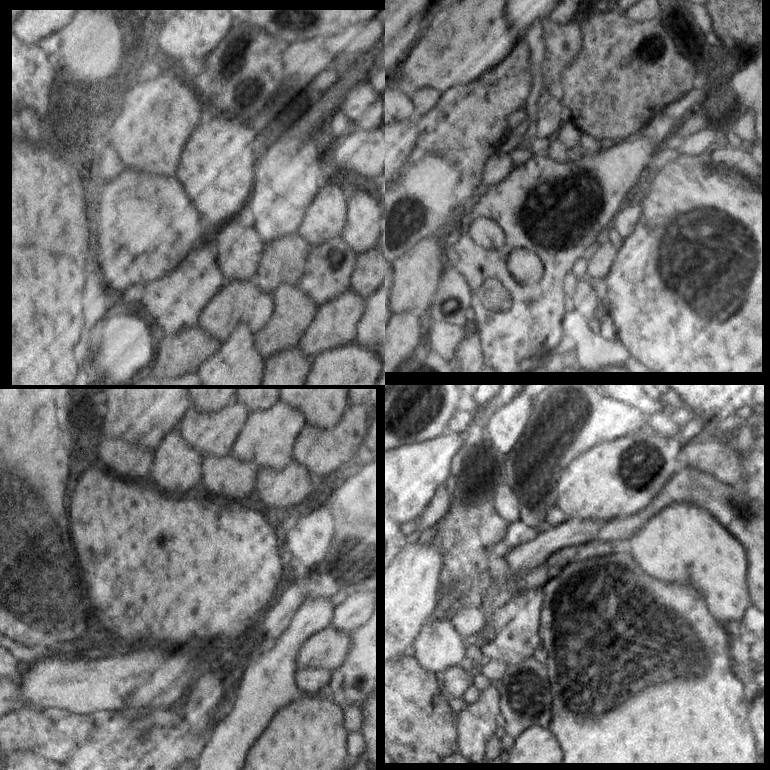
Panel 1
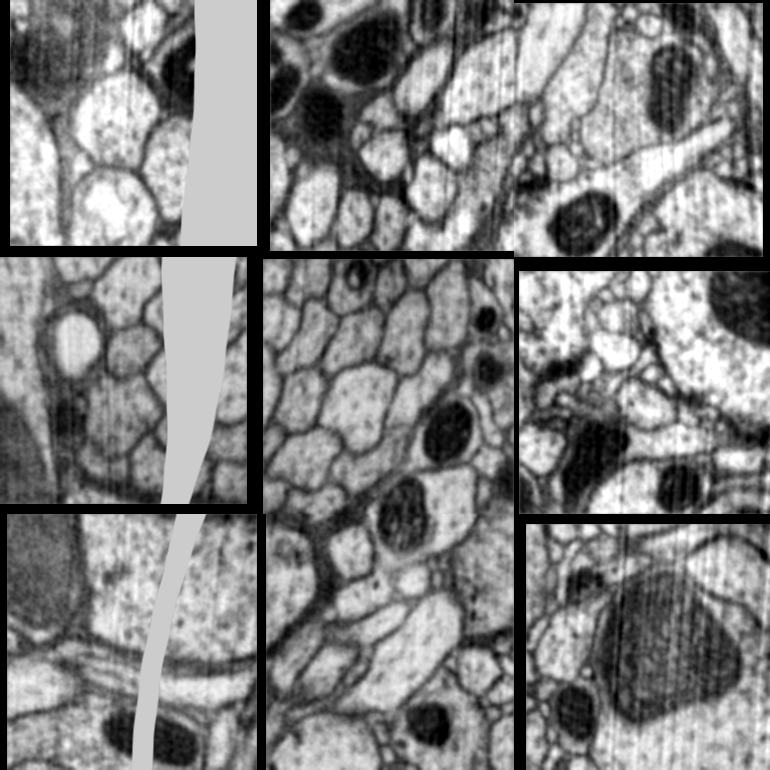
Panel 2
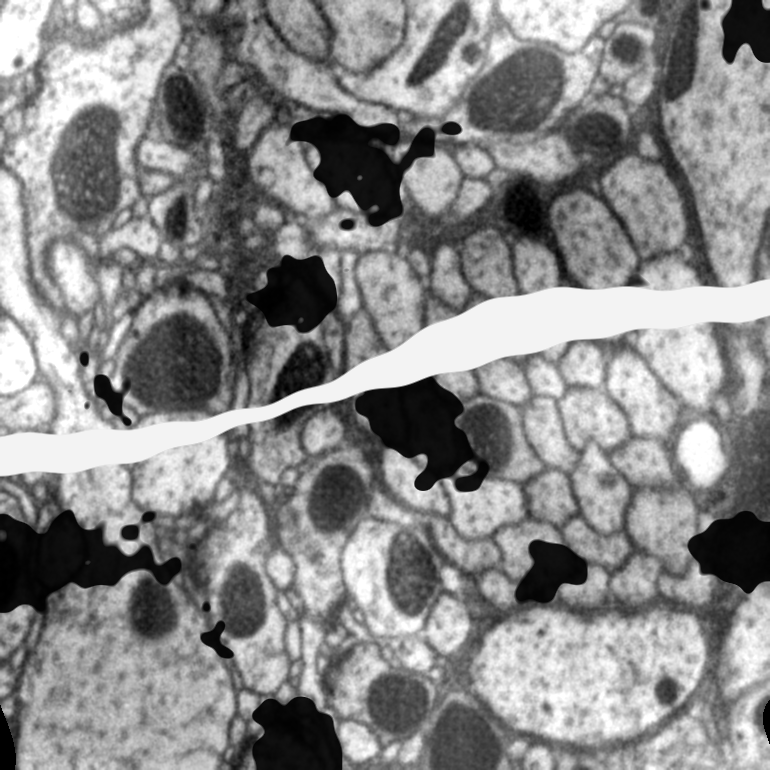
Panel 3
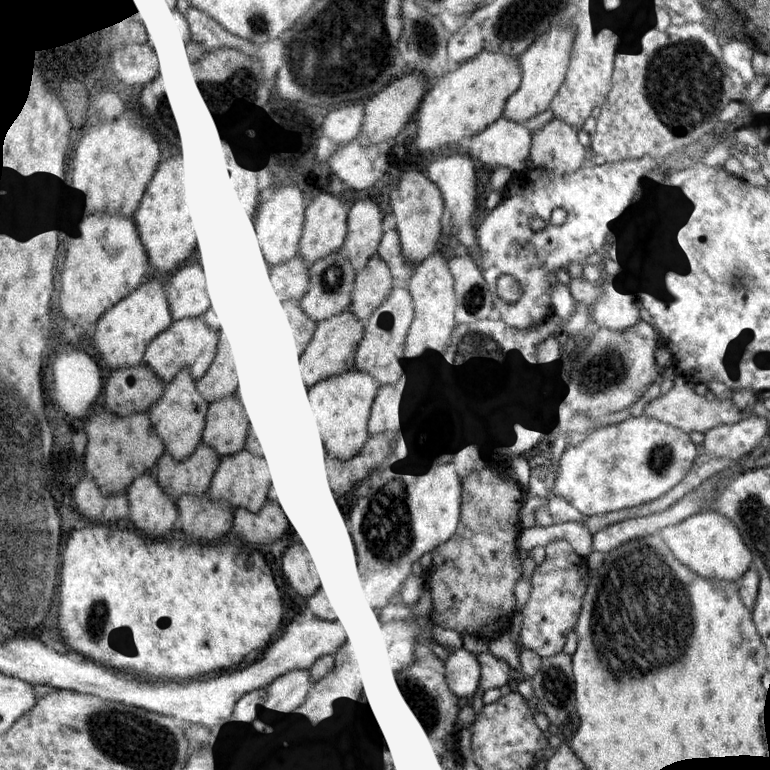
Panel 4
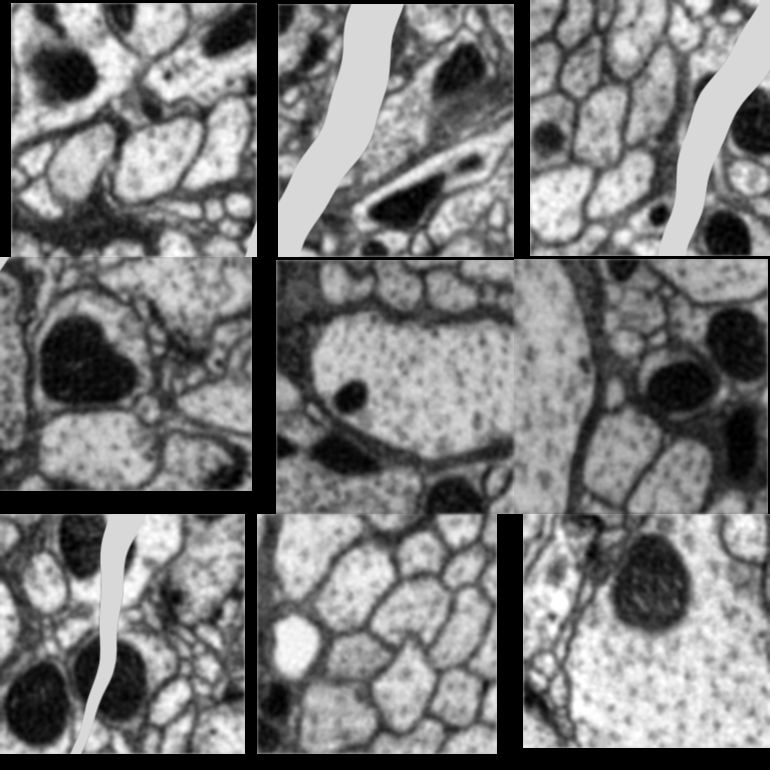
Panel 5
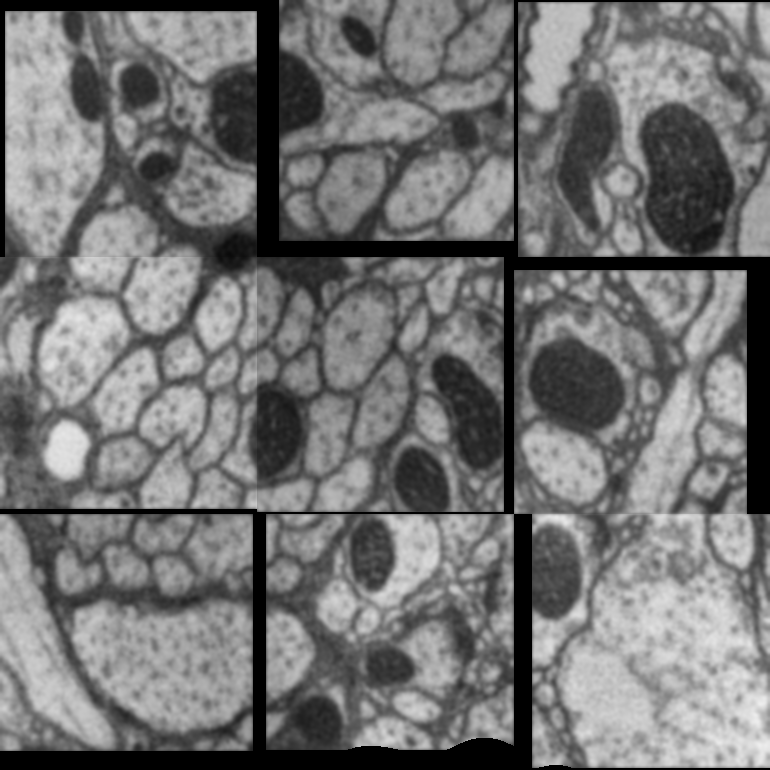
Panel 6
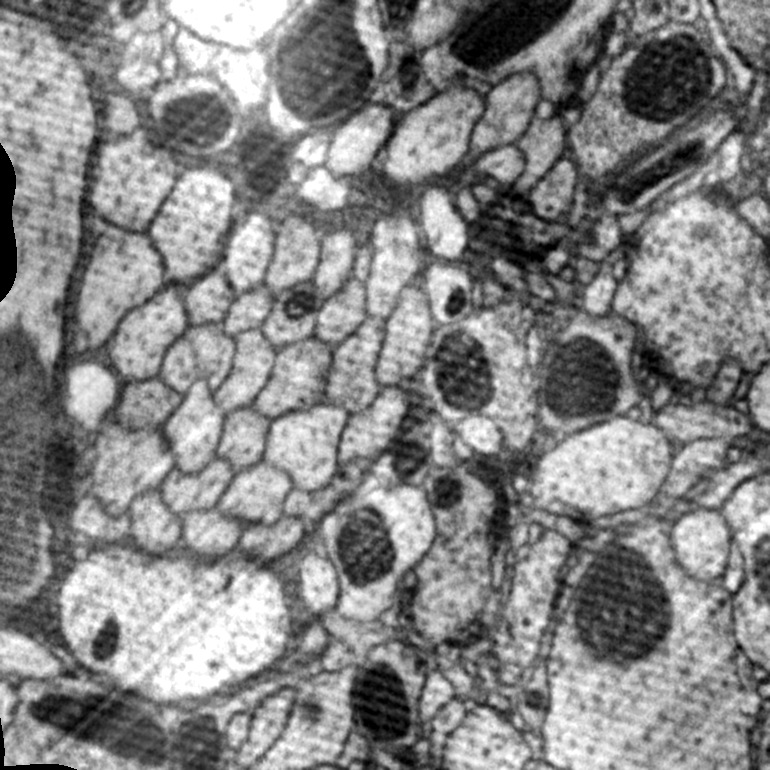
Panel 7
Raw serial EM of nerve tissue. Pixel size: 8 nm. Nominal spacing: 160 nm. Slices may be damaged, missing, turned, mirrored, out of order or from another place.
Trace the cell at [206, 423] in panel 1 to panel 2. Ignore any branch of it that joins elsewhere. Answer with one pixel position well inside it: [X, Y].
[222, 444]

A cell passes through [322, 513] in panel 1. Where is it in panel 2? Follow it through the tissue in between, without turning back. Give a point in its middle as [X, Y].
[350, 551]

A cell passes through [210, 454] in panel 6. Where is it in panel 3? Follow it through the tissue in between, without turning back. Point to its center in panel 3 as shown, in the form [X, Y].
[541, 420]

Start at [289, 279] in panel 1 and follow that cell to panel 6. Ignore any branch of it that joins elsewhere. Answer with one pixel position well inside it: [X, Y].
[224, 369]

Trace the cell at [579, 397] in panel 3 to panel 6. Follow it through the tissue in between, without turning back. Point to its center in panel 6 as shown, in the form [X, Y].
[182, 410]

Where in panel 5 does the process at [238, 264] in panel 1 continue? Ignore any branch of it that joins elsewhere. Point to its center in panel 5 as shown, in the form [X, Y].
[422, 554]

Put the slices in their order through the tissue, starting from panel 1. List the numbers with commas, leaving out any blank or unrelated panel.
1, 2, 4, 7, 5, 3, 6

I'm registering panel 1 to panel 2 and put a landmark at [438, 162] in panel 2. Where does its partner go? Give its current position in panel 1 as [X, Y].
[392, 152]

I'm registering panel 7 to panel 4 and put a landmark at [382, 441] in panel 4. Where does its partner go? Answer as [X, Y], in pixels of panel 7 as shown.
[358, 450]

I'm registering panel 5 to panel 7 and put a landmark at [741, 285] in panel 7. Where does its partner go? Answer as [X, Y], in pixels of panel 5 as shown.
[241, 269]

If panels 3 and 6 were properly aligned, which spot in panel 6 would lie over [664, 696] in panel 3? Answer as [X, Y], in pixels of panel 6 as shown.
[103, 665]

